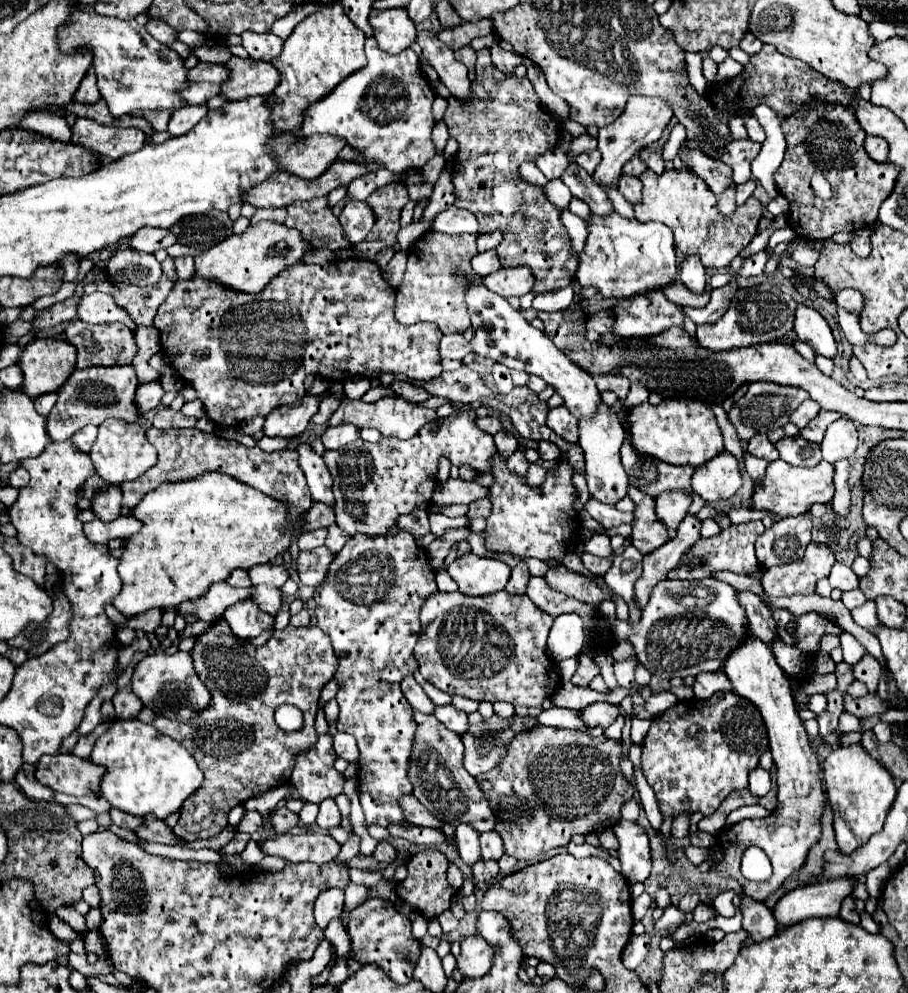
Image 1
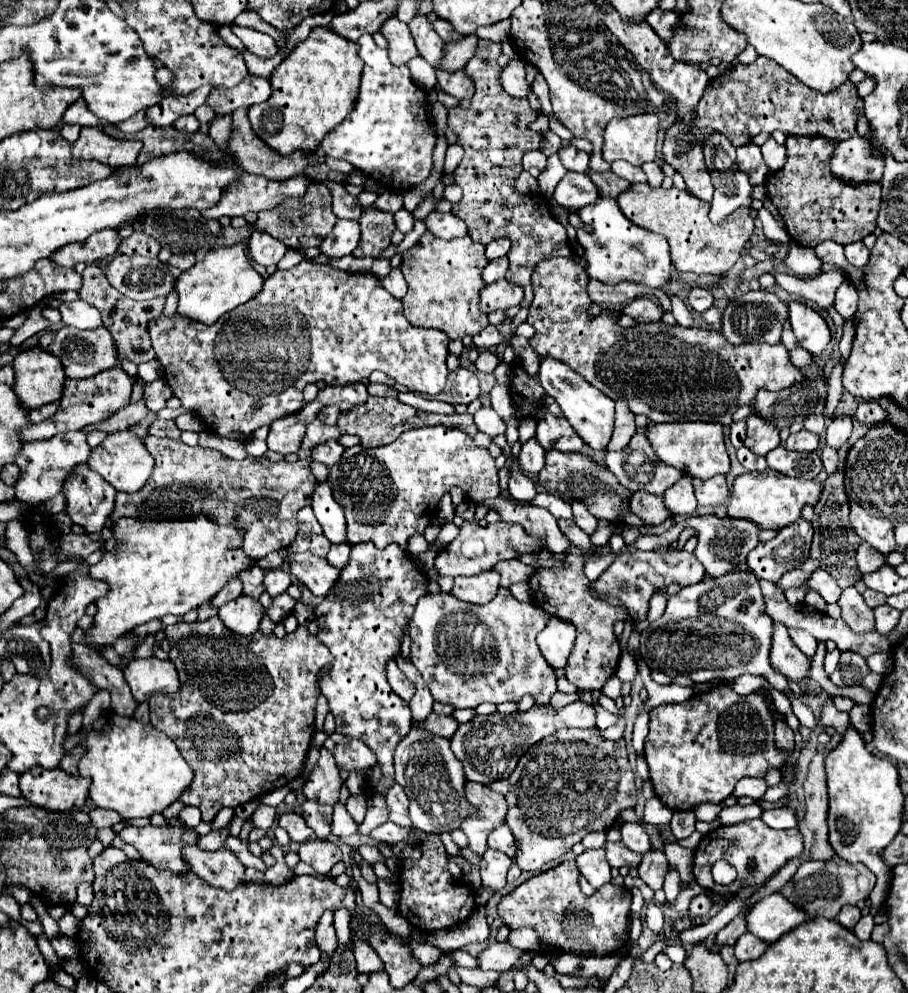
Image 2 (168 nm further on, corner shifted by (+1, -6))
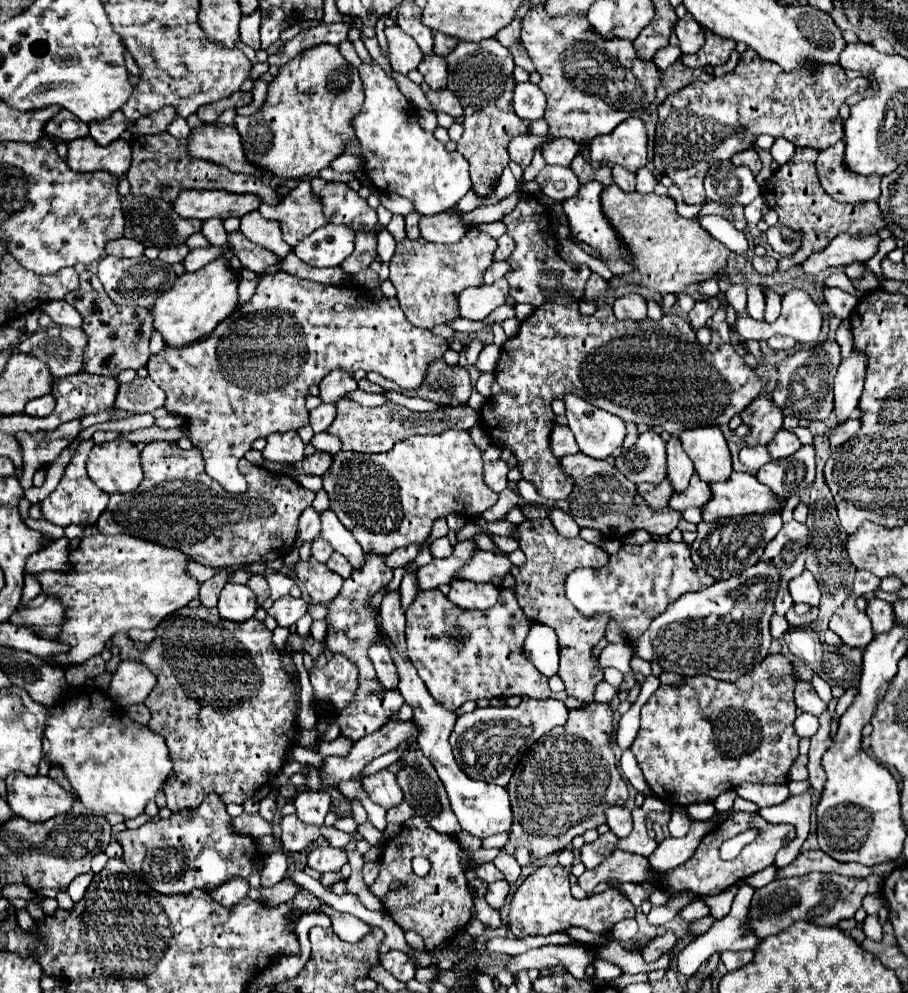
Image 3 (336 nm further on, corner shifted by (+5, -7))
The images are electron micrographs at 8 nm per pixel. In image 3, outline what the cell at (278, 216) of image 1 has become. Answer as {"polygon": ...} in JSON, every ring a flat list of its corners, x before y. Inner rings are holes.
{"polygon":[[240,230,228,234,228,244,244,270,264,274,268,272,268,268,280,264,280,258,276,258,276,254,272,254,270,250,264,250,262,246,256,246,254,242,248,242]]}

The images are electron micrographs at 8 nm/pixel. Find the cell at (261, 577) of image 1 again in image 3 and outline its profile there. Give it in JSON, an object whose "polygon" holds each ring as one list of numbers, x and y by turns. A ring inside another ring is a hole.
{"polygon":[[272,572,272,574,266,576,266,580,268,580,268,584,270,584,270,592,272,592,270,598,272,598,272,600,278,600,278,598,286,596,286,594,290,592,292,584,294,584,294,580,292,580,290,576,282,574,282,572]]}

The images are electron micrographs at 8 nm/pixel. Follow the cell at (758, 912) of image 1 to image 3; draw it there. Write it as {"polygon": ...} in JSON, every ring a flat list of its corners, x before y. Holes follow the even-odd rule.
{"polygon":[[724,952,720,956,720,960,724,962,724,966,726,966,728,972,746,966,748,962,752,962,752,958,754,958,754,952]]}

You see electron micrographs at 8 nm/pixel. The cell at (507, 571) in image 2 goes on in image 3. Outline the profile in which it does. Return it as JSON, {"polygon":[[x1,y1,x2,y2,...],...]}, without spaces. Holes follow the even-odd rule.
{"polygon":[[476,550,476,554,472,554,472,562,460,568,460,574,456,574,456,578,466,578,472,582,492,582,500,586,502,576,508,574,510,568,512,568,512,562,506,556]]}

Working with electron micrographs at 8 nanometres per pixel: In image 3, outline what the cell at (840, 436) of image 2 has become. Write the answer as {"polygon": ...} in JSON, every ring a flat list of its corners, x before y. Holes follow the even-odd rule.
{"polygon":[[852,350,852,354,840,362,836,378,834,378,834,412,838,416,838,424,850,418,850,412,856,408,864,376,866,376,868,356,864,352]]}

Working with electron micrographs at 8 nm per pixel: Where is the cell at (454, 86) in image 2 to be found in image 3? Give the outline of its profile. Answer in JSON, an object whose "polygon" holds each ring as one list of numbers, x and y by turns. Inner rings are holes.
{"polygon":[[430,90,426,92,426,98,434,112,444,112,444,114,450,114,452,118,462,116,462,106,450,90]]}

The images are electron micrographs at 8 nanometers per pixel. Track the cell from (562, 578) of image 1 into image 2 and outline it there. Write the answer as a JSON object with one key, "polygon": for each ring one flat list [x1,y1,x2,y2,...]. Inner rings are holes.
{"polygon":[[572,545,568,553,564,555,564,561,568,563,566,567,552,567,552,569,536,569,536,573,530,577,530,591,532,591,532,601,540,609,544,609,550,615,556,615,564,621,570,621,576,631,576,643,570,653,568,665,566,665,566,679,576,685,580,691,599,691,599,704,602,708,614,714,620,714,615,701,602,693,608,677,616,671,616,663,620,659,620,643,618,637,614,635,612,625,616,621,626,621,626,611,614,605,608,605,606,601,600,601,592,597,592,591,588,589,590,581,584,575,582,561,586,557,592,557,592,551,582,551]]}

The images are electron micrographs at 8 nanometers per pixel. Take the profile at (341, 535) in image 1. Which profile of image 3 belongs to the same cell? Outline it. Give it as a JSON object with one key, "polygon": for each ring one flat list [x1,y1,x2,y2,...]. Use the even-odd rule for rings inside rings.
{"polygon":[[336,552,330,556,330,560,326,562,326,566,328,566,332,572,340,574,342,578,348,578,348,576,352,574,352,566,348,566,348,560,342,558,342,556,336,554]]}

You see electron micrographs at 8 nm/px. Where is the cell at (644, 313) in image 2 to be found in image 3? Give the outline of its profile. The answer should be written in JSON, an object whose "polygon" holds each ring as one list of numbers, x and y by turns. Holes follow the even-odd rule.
{"polygon":[[626,294,614,302,614,316,618,320,642,322,646,318,646,300,640,294]]}

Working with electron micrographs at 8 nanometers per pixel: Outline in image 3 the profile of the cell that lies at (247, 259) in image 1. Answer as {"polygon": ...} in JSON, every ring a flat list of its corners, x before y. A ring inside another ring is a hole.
{"polygon":[[218,258,196,272,184,272,176,278,174,286,156,298,152,306,154,330,162,334,164,344,170,348,182,348,204,336,208,336,224,318,236,310,238,280,228,268,224,258]]}

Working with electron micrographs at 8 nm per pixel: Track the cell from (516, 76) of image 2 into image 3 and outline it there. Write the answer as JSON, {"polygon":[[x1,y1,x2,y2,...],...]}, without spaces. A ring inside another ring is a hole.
{"polygon":[[524,82,524,84,516,84,514,90,514,110,520,118,524,120,538,120,542,118,546,108,546,98,544,92,532,84,532,82]]}

